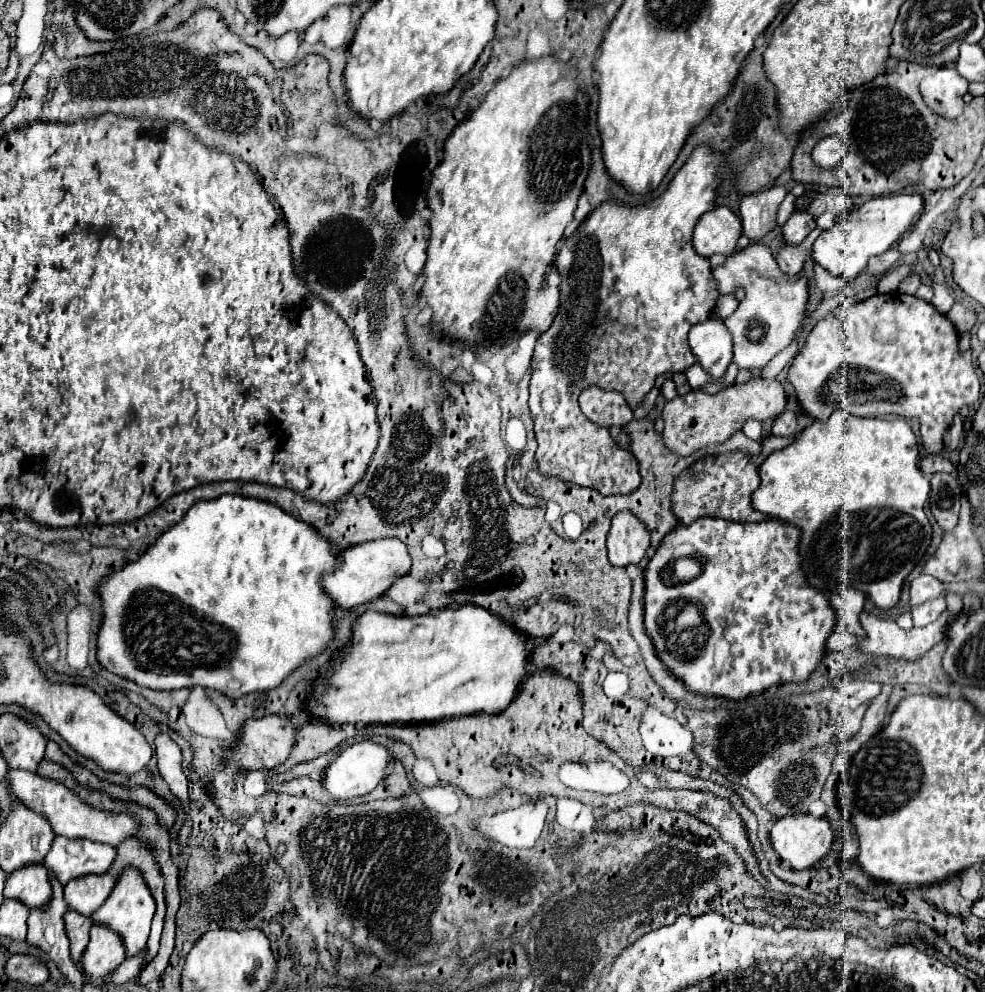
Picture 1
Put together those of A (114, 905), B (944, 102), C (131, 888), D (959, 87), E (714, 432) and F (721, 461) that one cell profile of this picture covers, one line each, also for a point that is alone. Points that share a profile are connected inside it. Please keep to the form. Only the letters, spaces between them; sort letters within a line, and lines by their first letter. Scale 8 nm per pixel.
A C
B D
E
F

